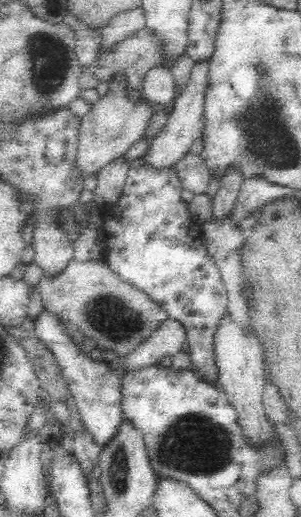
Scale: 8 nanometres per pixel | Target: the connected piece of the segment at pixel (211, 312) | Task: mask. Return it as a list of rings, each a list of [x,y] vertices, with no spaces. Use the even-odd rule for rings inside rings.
[[[133,160],[129,162],[129,172],[125,182],[124,194],[120,198],[120,202],[116,205],[108,206],[101,210],[103,223],[98,228],[98,239],[102,241],[106,246],[106,257],[104,263],[116,274],[120,279],[124,280],[128,284],[136,287],[138,290],[144,291],[152,300],[155,300],[158,304],[162,305],[162,308],[167,310],[167,313],[172,318],[179,318],[186,327],[187,334],[187,346],[186,352],[190,356],[190,366],[194,368],[195,372],[201,376],[206,382],[216,386],[219,384],[220,371],[219,364],[216,360],[216,331],[219,327],[220,321],[227,312],[226,310],[226,289],[224,281],[222,280],[221,273],[219,272],[217,265],[210,257],[208,257],[208,249],[205,247],[204,241],[202,241],[201,235],[192,236],[190,234],[190,228],[192,228],[192,215],[188,213],[187,202],[181,198],[181,187],[176,172],[173,168],[166,172],[152,172],[148,168],[142,168],[139,160]]]

